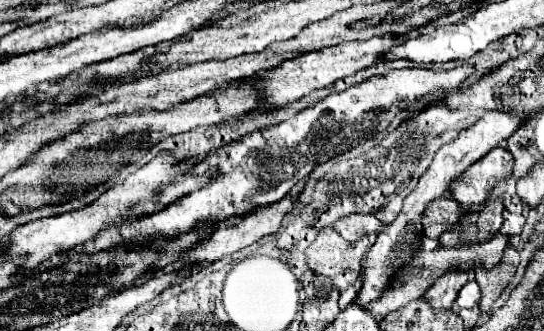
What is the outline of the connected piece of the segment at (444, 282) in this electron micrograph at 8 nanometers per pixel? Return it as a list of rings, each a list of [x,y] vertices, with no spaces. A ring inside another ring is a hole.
[[[453,269],[445,275],[441,275],[433,285],[431,289],[425,293],[425,297],[437,305],[437,307],[443,307],[443,309],[449,309],[459,293],[459,289],[469,281],[469,271],[465,269]]]

